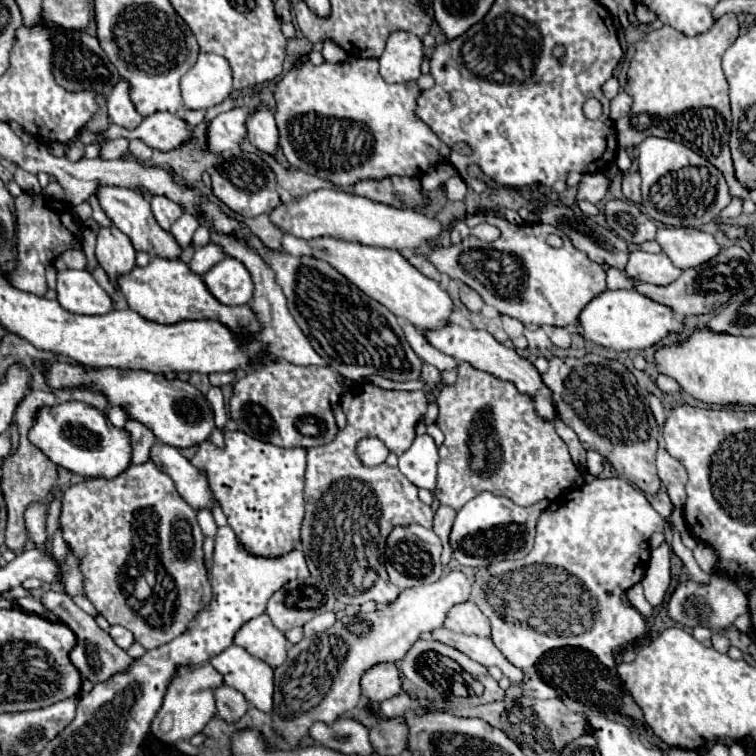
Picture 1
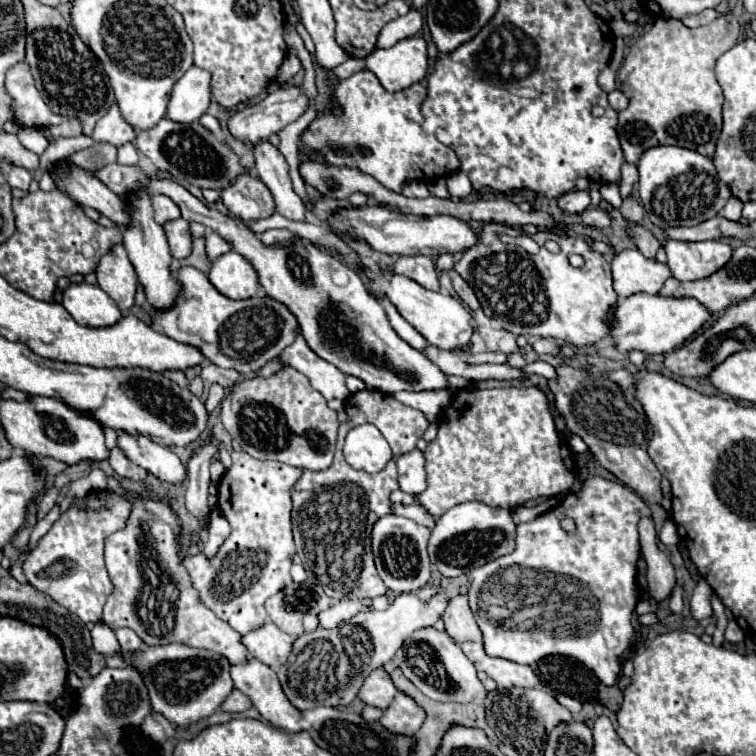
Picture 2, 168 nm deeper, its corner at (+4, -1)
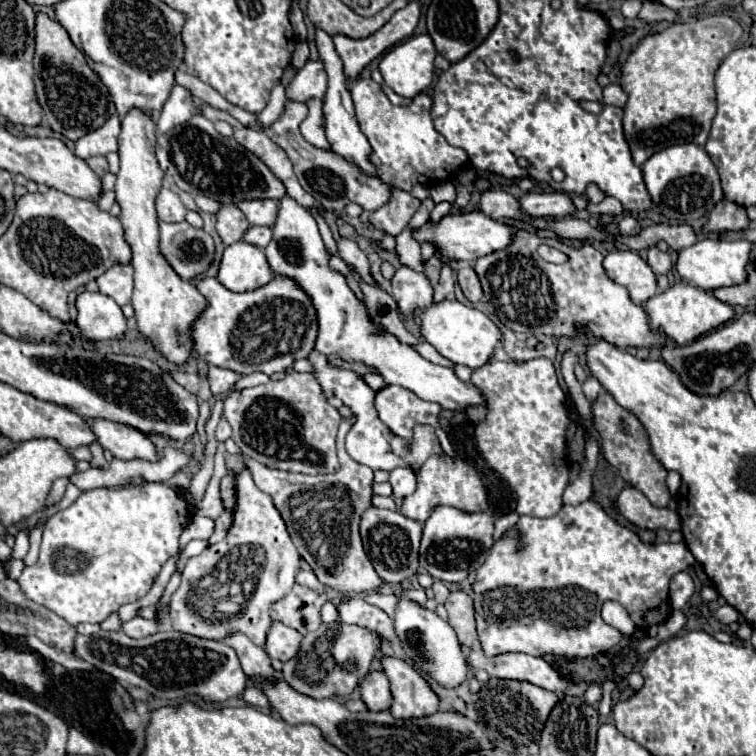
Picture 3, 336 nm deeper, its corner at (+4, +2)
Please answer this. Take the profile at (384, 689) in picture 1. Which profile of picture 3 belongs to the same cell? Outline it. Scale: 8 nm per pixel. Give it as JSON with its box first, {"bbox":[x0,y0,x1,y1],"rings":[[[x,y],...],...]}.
{"bbox":[361,671,393,711],"rings":[[[371,671],[361,683],[361,699],[369,711],[385,711],[391,707],[393,695],[389,691],[389,679],[383,671]]]}

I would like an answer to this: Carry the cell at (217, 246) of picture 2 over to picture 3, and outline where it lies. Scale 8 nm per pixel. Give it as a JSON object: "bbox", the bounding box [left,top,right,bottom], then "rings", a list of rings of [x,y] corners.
{"bbox":[217,205,249,245],"rings":[[[225,205],[217,211],[217,231],[225,245],[241,241],[247,227],[249,221],[245,219],[245,215],[239,211],[237,205]]]}

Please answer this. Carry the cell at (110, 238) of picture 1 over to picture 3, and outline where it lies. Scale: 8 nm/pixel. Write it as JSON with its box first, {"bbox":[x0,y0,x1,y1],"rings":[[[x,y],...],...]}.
{"bbox":[97,265,133,307],"rings":[[[115,265],[97,279],[97,285],[103,295],[115,299],[115,303],[119,307],[123,307],[131,301],[133,267],[131,265]]]}

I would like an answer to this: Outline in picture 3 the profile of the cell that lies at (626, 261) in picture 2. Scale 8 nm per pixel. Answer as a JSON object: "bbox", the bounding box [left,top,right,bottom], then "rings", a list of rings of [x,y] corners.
{"bbox":[603,251,657,305],"rings":[[[611,251],[603,259],[607,277],[623,285],[637,305],[643,305],[657,293],[657,275],[633,251]]]}

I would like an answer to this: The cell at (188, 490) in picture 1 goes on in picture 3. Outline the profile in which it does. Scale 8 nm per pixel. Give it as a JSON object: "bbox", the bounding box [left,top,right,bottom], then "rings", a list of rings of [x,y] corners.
{"bbox":[91,419,157,459],"rings":[[[91,419],[91,431],[95,433],[99,445],[111,451],[117,459],[157,459],[157,449],[153,443],[147,439],[147,435],[133,427],[107,419]]]}

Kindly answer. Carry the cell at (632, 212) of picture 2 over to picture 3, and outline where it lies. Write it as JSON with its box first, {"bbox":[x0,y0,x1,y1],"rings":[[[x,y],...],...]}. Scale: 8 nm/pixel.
{"bbox":[619,215,641,235],"rings":[[[623,215],[623,219],[619,221],[619,233],[621,235],[639,235],[641,227],[639,227],[639,221],[633,217],[633,215]]]}

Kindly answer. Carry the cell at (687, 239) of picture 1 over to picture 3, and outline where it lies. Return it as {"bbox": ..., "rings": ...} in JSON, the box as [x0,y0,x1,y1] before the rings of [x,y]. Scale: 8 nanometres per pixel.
{"bbox":[677,239,751,289],"rings":[[[701,239],[695,245],[679,251],[677,259],[677,271],[681,279],[689,281],[695,287],[701,289],[719,289],[719,287],[731,287],[747,281],[747,259],[751,253],[749,241],[717,241],[717,239]]]}

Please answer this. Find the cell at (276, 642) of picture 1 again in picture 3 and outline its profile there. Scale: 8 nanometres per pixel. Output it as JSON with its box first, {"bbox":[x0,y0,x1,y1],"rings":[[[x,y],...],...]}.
{"bbox":[265,621,303,663],"rings":[[[275,621],[267,635],[265,651],[271,659],[281,659],[285,663],[287,659],[293,659],[297,655],[301,641],[303,641],[303,635],[299,631]]]}

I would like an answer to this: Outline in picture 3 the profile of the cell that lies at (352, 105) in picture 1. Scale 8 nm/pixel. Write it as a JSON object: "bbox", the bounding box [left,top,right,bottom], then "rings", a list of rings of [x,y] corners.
{"bbox":[351,79,469,191],"rings":[[[357,79],[351,87],[351,97],[359,127],[373,147],[371,161],[379,165],[379,175],[385,183],[405,191],[411,191],[417,183],[435,187],[435,183],[453,177],[469,161],[463,149],[449,145],[443,135],[435,131],[429,115],[433,101],[425,93],[417,95],[407,107],[395,107],[373,79]]]}

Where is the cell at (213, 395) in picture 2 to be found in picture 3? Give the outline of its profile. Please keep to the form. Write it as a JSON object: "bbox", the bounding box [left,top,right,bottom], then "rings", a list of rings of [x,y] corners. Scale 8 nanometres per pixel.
{"bbox":[209,367,241,395],"rings":[[[209,367],[209,385],[211,385],[211,391],[213,395],[227,395],[233,385],[241,379],[239,373],[235,371],[229,371],[229,369],[221,369],[221,367]]]}

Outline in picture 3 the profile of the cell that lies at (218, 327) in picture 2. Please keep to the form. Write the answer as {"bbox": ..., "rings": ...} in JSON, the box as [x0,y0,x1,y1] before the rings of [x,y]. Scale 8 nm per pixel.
{"bbox":[193,275,317,375],"rings":[[[275,275],[265,287],[247,293],[235,293],[223,287],[217,279],[205,277],[197,283],[199,293],[209,301],[209,307],[193,325],[195,351],[209,365],[225,367],[241,375],[263,371],[267,375],[293,367],[297,359],[305,359],[317,339],[317,319],[311,297],[283,275]]]}

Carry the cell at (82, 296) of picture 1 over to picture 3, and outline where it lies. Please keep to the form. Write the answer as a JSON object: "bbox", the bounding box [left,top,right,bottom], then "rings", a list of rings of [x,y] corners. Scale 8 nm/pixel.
{"bbox":[77,291,127,341],"rings":[[[89,291],[77,297],[77,327],[89,341],[121,339],[127,331],[121,307],[111,297]]]}

